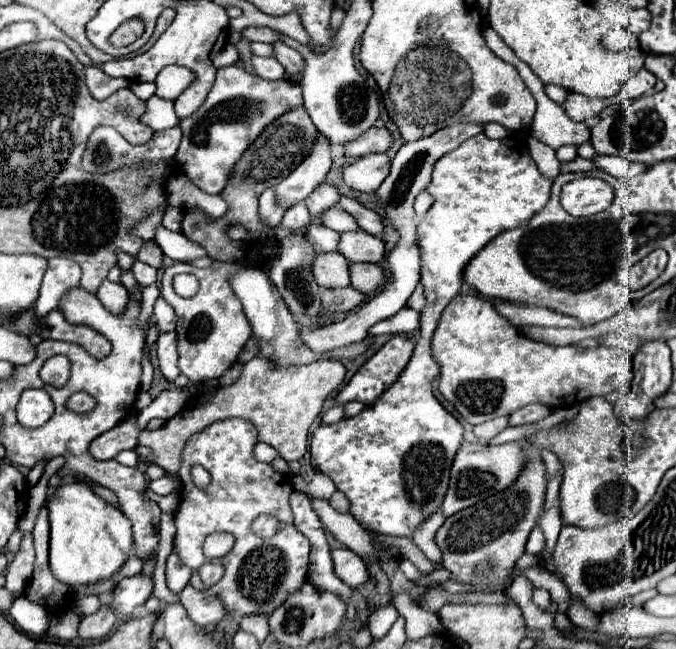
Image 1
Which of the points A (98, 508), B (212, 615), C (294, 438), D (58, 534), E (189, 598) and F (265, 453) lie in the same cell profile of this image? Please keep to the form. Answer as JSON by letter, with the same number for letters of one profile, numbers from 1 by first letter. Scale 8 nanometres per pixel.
{"A":1,"B":2,"C":3,"D":1,"E":2,"F":4}

